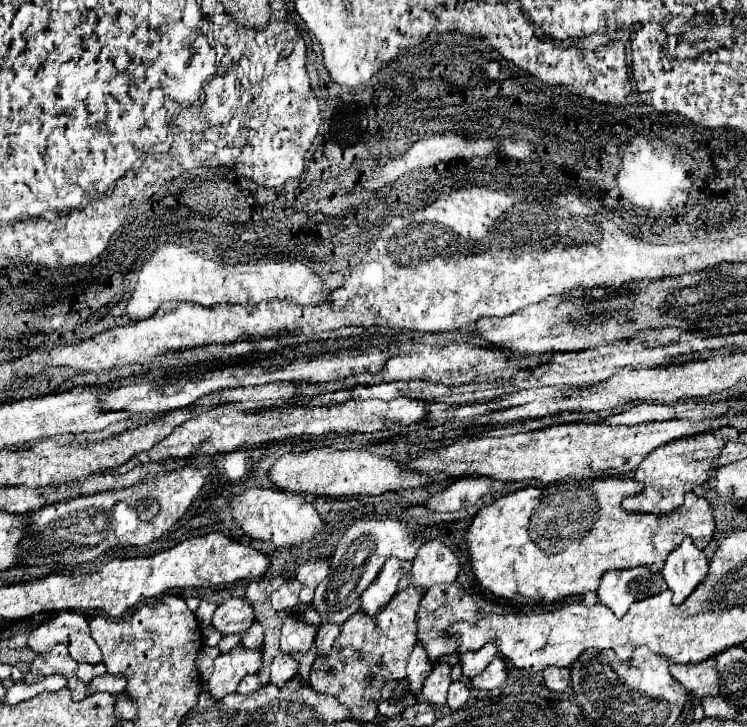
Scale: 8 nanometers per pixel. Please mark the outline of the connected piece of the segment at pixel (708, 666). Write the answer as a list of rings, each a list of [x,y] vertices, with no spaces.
[[[714,658],[700,664],[670,664],[670,672],[696,698],[718,694],[718,672]]]

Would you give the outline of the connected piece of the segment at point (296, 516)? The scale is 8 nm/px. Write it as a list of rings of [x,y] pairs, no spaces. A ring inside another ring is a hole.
[[[252,488],[230,500],[234,520],[240,524],[242,532],[256,540],[270,540],[276,546],[298,546],[312,540],[312,536],[322,530],[322,520],[316,508],[306,500],[304,494],[270,490],[270,488]]]

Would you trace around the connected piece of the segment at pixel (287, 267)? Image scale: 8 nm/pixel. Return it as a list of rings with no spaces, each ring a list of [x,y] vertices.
[[[164,242],[138,272],[138,280],[126,310],[128,318],[136,322],[148,318],[164,302],[194,302],[204,308],[212,308],[214,304],[240,304],[252,308],[262,300],[274,298],[288,300],[292,304],[320,304],[324,296],[328,294],[322,292],[320,276],[302,262],[258,260],[246,264],[222,264],[202,256],[188,258],[188,250],[184,250],[180,244]]]

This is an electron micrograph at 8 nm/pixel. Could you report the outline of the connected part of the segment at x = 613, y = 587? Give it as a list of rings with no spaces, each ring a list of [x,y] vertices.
[[[638,566],[630,570],[606,572],[598,588],[598,598],[616,616],[624,616],[632,602],[654,596],[662,592],[664,586],[666,584],[662,574],[656,574],[644,566]]]

